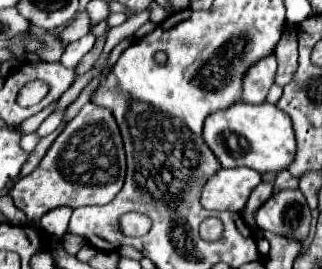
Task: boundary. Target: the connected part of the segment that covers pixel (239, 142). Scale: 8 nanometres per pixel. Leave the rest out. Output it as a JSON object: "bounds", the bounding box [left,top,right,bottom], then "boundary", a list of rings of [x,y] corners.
{"bounds":[203,103,295,173],"boundary":[[[235,103],[223,111],[215,111],[205,119],[203,139],[207,147],[213,151],[221,167],[251,167],[259,173],[267,171],[285,171],[287,163],[291,163],[295,155],[295,137],[291,119],[277,111],[271,103],[251,105],[251,103]]]}

